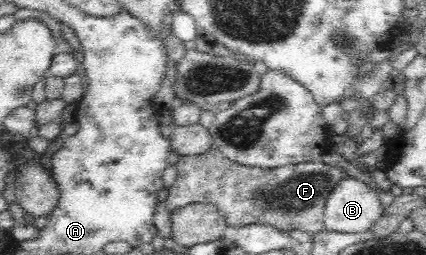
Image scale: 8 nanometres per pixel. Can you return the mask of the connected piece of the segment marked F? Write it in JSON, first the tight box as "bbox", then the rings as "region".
{"bbox":[164,146,348,236],"region":[[[214,146],[199,155],[179,156],[175,169],[177,177],[175,183],[168,188],[167,200],[164,202],[167,214],[173,214],[191,203],[207,203],[218,210],[229,227],[266,225],[279,231],[301,231],[309,236],[325,230],[324,210],[329,193],[348,177],[345,167],[323,162],[289,165],[273,170],[244,167],[226,159]]]}

